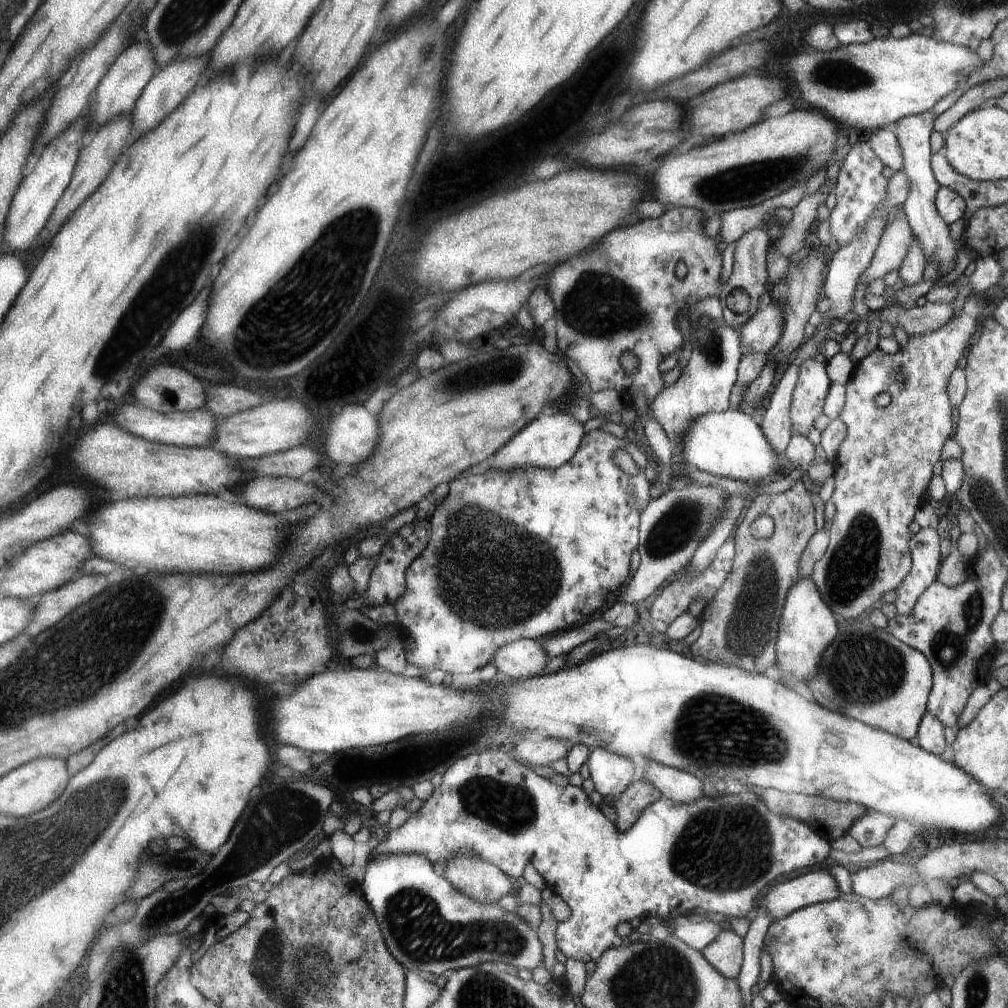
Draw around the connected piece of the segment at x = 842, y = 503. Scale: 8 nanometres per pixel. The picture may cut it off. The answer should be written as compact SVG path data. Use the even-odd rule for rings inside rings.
M970 293L959 314L950 317L937 330L917 338L908 336L906 344L899 346L895 354L885 354L875 348L856 364L850 381L845 384L845 402L837 418L845 425L846 431L833 461L835 488L830 498L835 505L835 514L829 528L829 544L810 575L825 605L835 616L853 620L871 608L885 592L895 590L908 576L911 553L907 526L919 506L925 484L932 478L932 466L941 458L941 446L953 430L949 418L951 402L945 390L947 378L956 368L969 338L977 330L977 320L987 301L988 298L980 293ZM899 376L905 376L903 384L897 382ZM881 392L886 392L891 398L883 408L874 404L874 397Z

